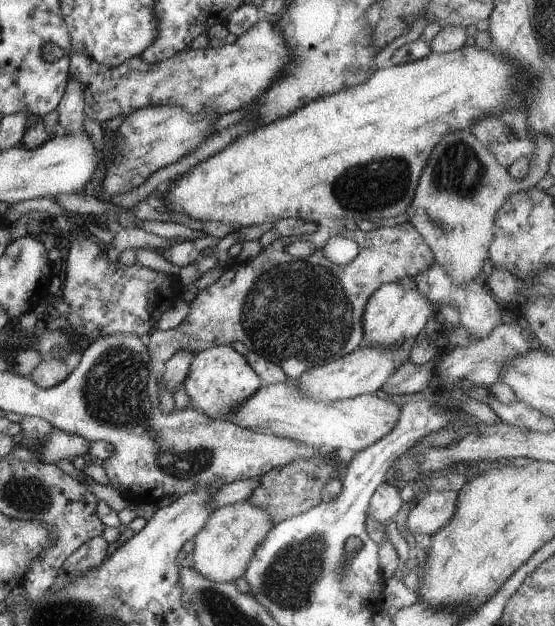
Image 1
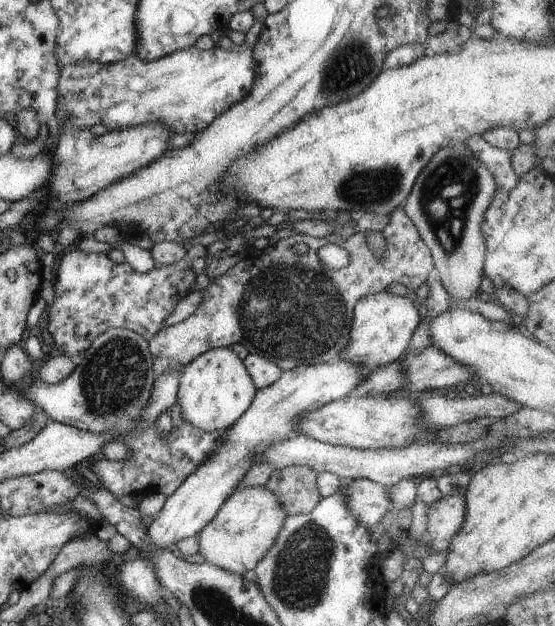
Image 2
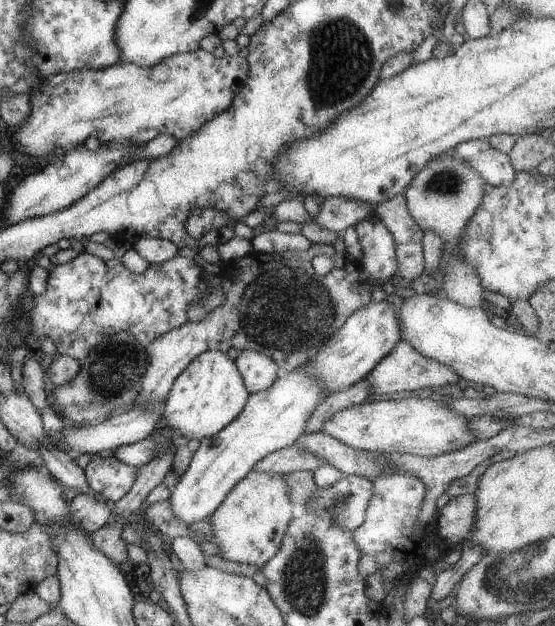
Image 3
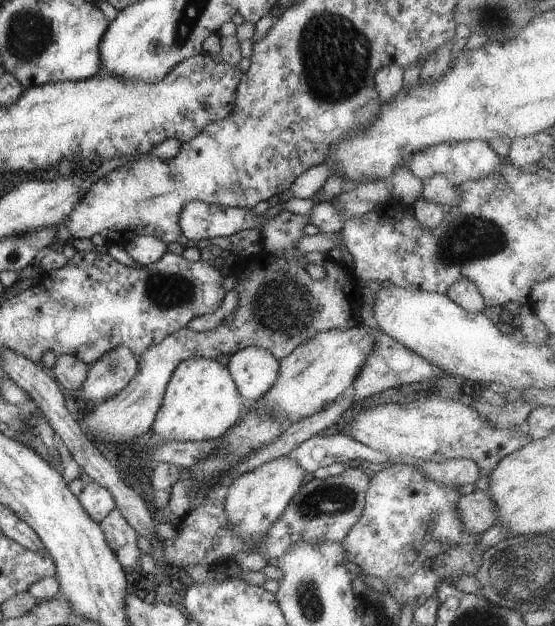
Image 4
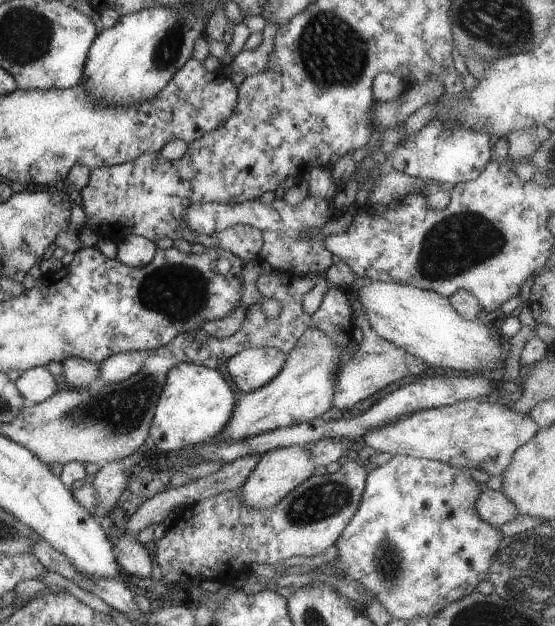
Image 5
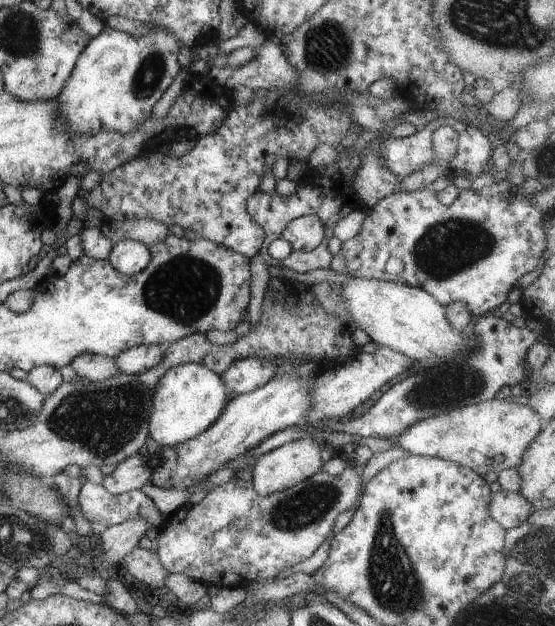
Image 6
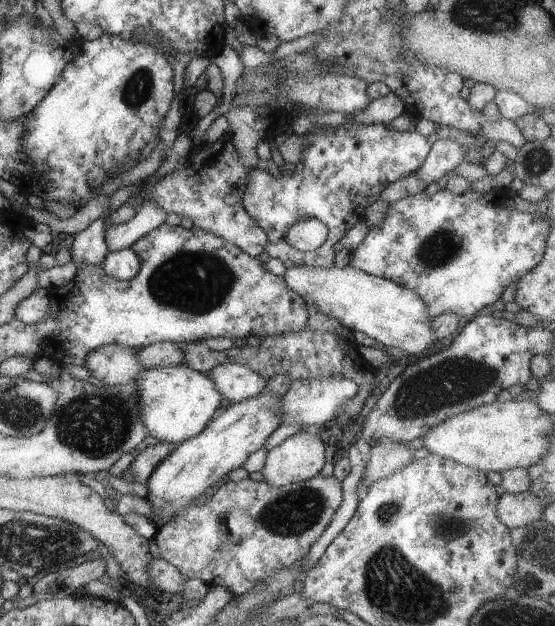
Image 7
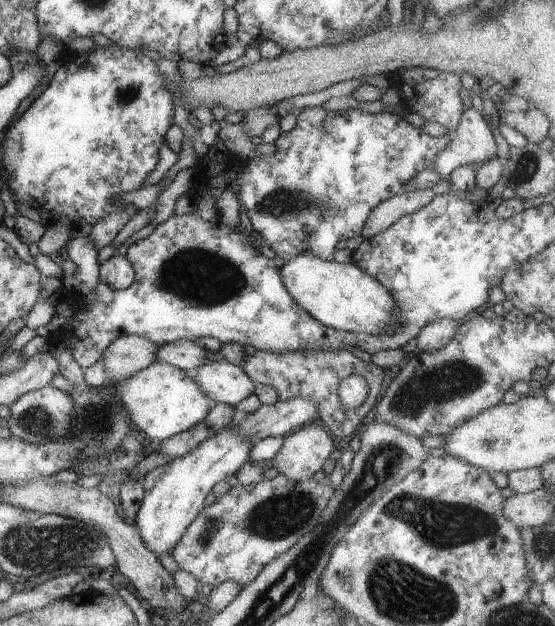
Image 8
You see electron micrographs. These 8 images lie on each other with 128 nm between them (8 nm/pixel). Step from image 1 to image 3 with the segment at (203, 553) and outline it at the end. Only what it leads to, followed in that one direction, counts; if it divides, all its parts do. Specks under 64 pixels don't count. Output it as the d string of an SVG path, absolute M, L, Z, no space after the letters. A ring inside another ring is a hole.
M250 471L246 478L242 478L231 488L228 496L211 515L213 543L220 548L219 556L263 567L267 560L274 558L286 536L288 523L293 519L292 505L284 473Z

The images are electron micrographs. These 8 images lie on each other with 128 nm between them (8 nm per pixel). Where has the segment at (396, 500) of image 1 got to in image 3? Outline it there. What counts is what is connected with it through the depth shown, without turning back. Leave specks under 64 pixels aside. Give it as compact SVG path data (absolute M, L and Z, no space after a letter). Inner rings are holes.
M344 475L328 488L318 488L304 504L308 514L330 512L334 522L342 528L355 531L366 520L374 483L366 476Z

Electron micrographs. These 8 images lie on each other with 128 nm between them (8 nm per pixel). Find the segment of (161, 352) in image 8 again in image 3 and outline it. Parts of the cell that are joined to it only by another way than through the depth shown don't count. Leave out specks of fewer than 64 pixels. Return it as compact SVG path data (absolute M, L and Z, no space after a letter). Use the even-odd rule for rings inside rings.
M123 331L112 336L106 336L93 350L92 353L81 361L79 374L70 380L68 384L58 385L52 390L50 405L61 418L68 418L76 424L86 424L88 422L102 422L113 414L124 412L130 409L138 394L140 394L140 380L147 372L147 353L138 340L130 335L130 332Z

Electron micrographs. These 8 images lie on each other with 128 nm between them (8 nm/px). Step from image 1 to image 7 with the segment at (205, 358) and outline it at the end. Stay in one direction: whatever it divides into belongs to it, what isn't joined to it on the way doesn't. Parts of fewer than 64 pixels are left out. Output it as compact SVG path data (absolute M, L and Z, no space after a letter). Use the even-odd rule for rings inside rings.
M167 366L148 368L141 372L141 377L136 379L136 392L140 404L140 418L146 426L148 434L162 442L176 442L178 445L190 437L202 432L203 428L212 420L214 412L223 406L222 394L214 388L214 382L206 373L198 372L189 366Z

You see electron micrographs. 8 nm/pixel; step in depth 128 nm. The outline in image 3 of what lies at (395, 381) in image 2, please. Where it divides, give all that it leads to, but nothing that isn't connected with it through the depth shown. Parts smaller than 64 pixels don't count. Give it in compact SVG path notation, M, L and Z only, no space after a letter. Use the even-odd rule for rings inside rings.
M366 379L359 380L354 386L332 392L327 395L320 406L314 408L314 412L310 414L304 434L312 434L322 432L322 426L328 418L332 418L333 414L338 414L350 406L363 403L370 395L370 384L366 384Z

